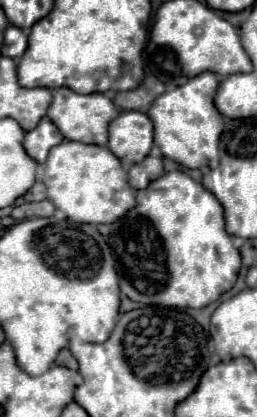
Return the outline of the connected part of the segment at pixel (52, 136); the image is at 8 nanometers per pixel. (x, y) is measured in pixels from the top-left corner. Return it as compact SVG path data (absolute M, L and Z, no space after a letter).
M43 117L35 129L25 133L23 147L29 153L29 157L33 157L37 163L43 165L49 149L59 143L63 143L59 129L53 125L53 121L49 121L49 117Z

